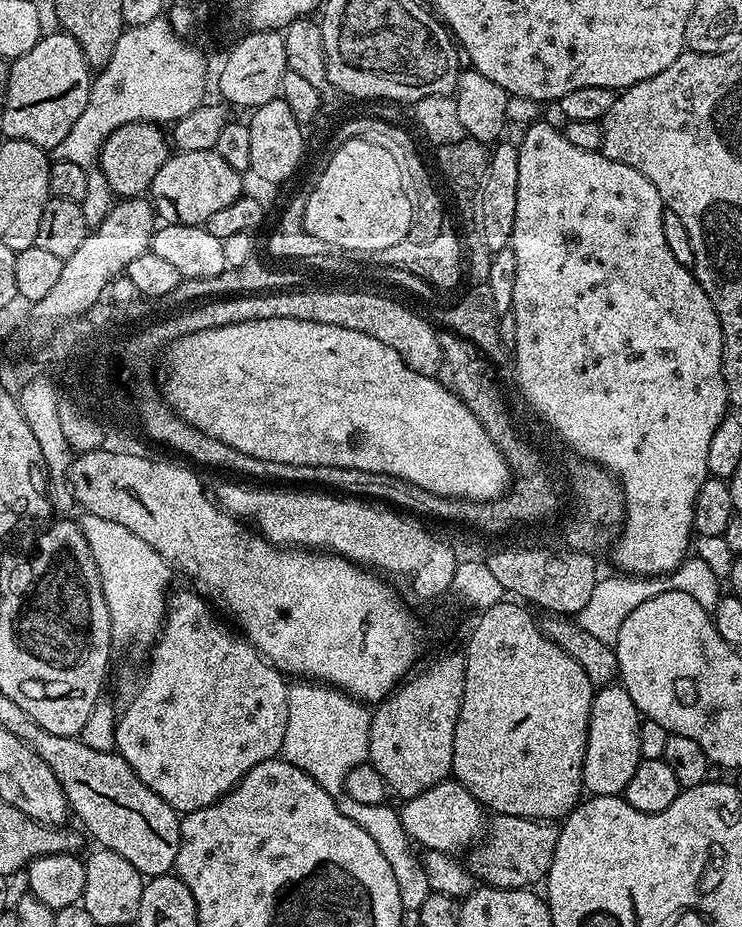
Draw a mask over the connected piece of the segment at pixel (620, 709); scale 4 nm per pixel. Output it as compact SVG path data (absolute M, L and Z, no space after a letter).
M608 684L595 689L590 706L588 741L584 759L584 787L592 796L618 796L634 778L634 770L640 765L638 734L642 717L634 706L634 698L625 690L623 684Z

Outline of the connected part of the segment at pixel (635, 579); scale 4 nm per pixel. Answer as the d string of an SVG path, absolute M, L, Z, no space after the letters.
M695 554L689 555L676 569L667 573L666 580L664 576L615 575L608 576L605 580L604 577L597 579L594 590L590 593L590 599L586 601L586 606L582 606L582 610L578 614L578 623L582 630L586 630L592 637L610 645L615 645L618 630L622 630L622 622L626 622L626 618L630 618L630 614L634 614L634 610L638 610L638 606L642 606L642 602L666 591L664 582L667 580L667 587L671 591L690 594L690 598L694 598L694 602L698 602L698 606L702 606L711 613L715 613L722 595L720 580L716 577L715 570L706 561L699 560Z

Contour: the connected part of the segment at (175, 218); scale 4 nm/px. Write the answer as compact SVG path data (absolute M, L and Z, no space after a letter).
M190 150L169 155L167 162L154 174L150 189L152 211L165 224L204 225L210 217L230 206L245 191L245 177L236 172L214 150Z

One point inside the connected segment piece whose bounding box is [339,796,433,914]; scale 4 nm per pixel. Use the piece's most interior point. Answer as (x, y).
(384, 824)

